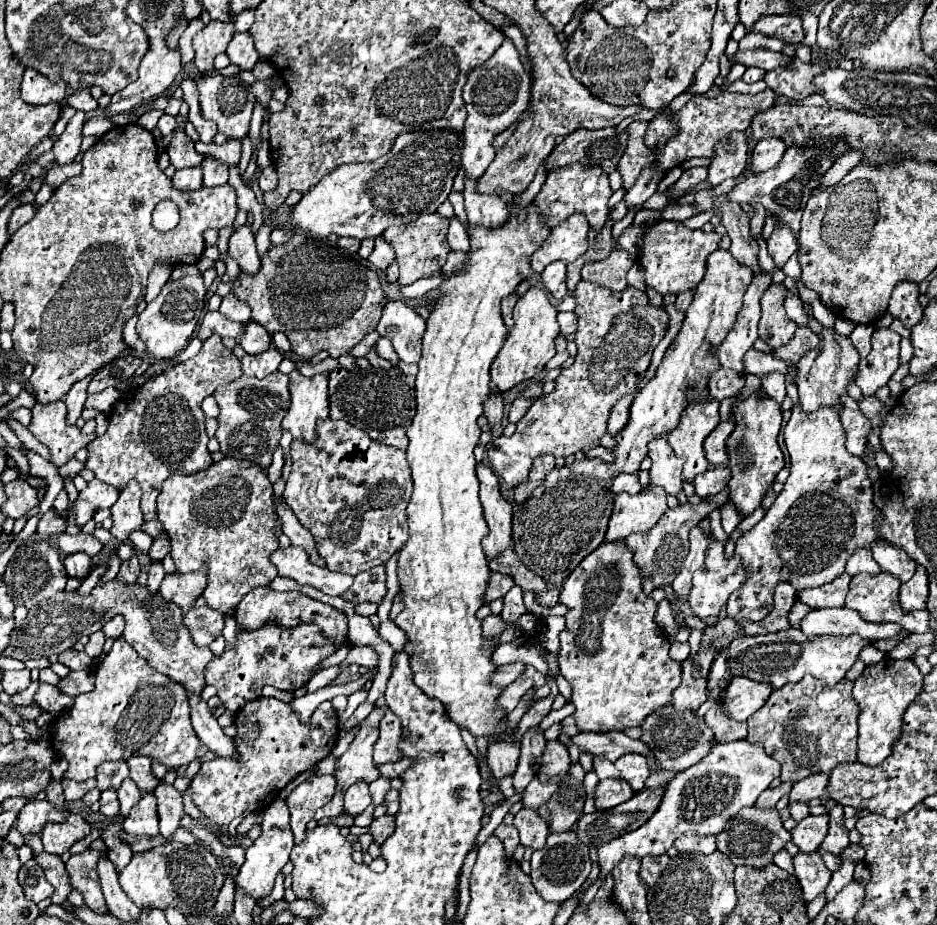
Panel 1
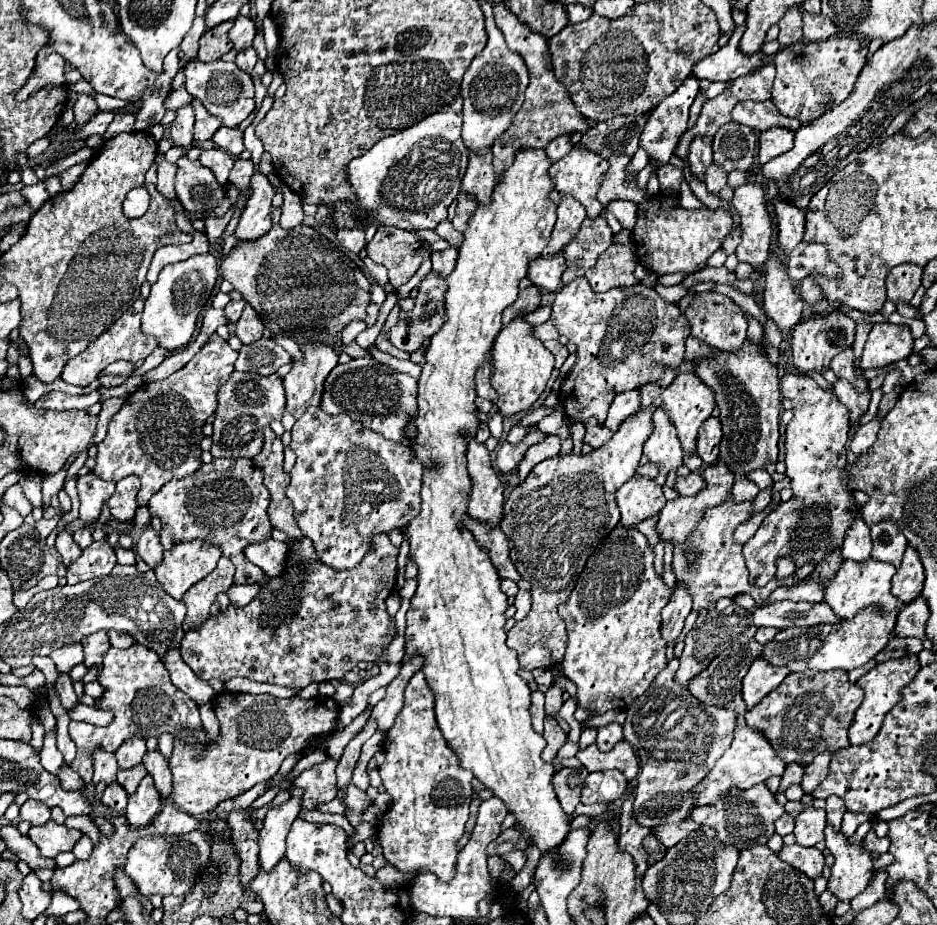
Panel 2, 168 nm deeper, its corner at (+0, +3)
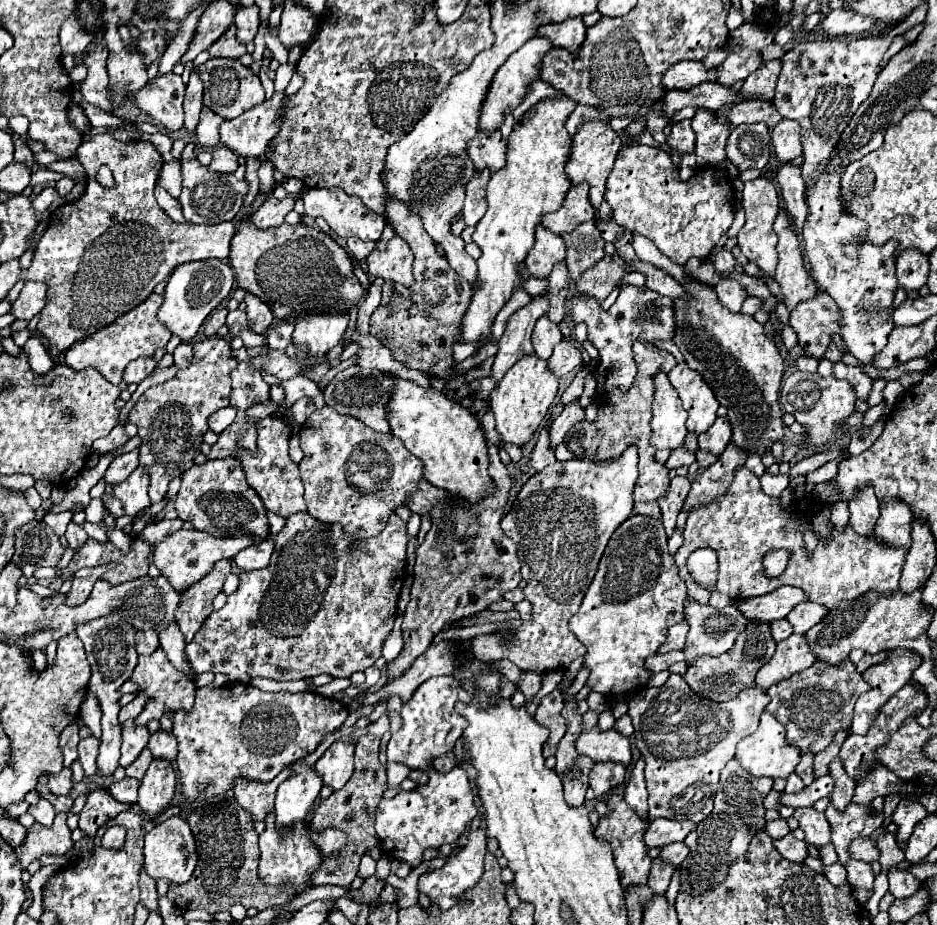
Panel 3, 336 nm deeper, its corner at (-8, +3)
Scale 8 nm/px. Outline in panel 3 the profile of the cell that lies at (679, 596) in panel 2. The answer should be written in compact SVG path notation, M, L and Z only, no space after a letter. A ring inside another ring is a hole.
M686 621L672 625L670 631L668 631L668 639L666 639L666 643L658 649L658 653L668 653L668 651L674 651L674 649L684 649L686 633L688 633L688 623L686 623Z

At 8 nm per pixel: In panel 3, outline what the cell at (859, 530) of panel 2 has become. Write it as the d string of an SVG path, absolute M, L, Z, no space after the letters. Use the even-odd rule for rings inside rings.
M866 487L864 491L860 491L848 503L848 507L850 507L852 529L862 537L870 537L874 531L874 523L878 521L878 515L880 515L880 503L874 495L874 489Z

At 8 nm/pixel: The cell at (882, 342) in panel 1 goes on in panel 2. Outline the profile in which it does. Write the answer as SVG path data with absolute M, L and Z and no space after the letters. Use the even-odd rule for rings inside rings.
M874 325L864 347L864 355L860 359L860 367L876 369L906 359L912 353L912 345L914 337L910 335L910 329L906 325Z

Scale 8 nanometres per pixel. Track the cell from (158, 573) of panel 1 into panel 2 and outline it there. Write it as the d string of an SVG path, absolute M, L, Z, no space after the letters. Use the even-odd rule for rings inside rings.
M146 527L144 533L138 539L136 545L136 553L150 565L150 569L154 569L158 565L158 561L162 561L162 545L160 545L160 537L158 531L152 527Z

